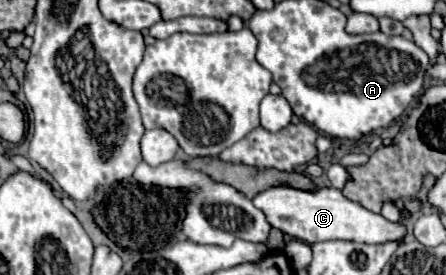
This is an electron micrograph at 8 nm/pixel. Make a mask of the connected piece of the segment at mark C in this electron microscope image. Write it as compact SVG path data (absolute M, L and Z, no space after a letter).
M282 184L258 192L252 198L252 204L264 210L272 228L306 244L314 244L322 240L356 240L366 244L382 244L388 240L404 238L406 234L406 228L402 224L388 222L384 216L362 208L358 202L344 198L342 192L336 188L298 190Z

